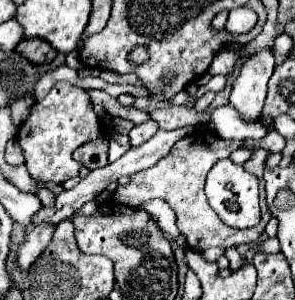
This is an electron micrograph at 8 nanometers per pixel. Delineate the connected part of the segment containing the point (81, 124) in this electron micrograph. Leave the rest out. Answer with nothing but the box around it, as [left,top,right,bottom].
[18,83,102,183]

